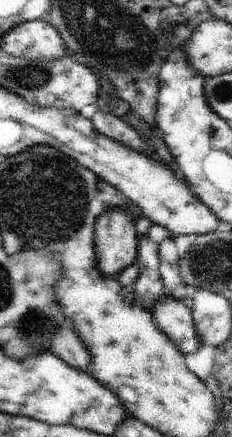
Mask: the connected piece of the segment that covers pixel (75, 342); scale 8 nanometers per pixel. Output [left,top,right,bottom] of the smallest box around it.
[49,322,92,371]

